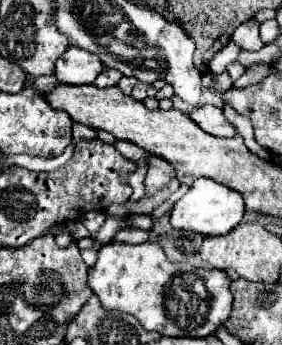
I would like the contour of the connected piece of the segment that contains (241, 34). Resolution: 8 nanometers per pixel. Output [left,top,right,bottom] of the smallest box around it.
[232,19,264,51]

